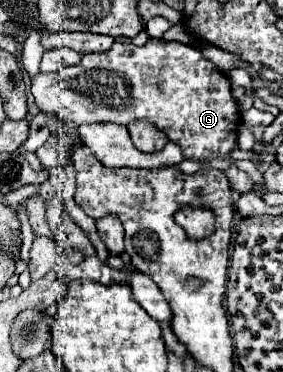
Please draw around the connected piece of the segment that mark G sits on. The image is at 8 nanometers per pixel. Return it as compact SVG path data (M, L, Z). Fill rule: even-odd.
M151 39L145 47L137 47L133 43L115 41L111 49L105 53L83 55L81 63L75 67L67 67L59 73L37 73L31 77L31 93L35 97L37 107L47 113L55 113L59 119L73 121L77 127L85 123L119 123L127 125L133 119L149 119L155 123L169 141L177 143L183 149L187 159L209 161L209 159L225 159L231 161L229 153L237 147L237 127L239 127L239 107L231 97L229 79L215 69L215 65L203 55L183 43L163 43L159 39Z

